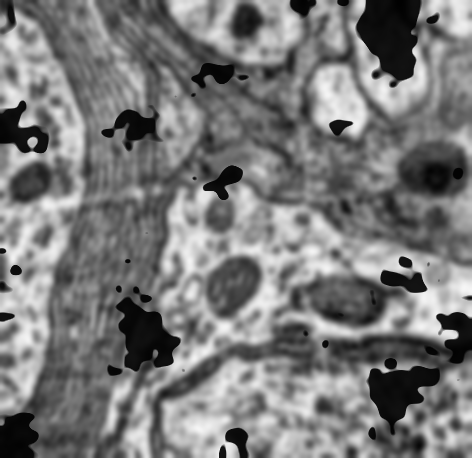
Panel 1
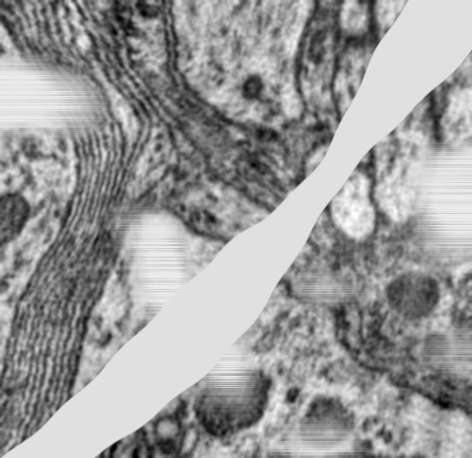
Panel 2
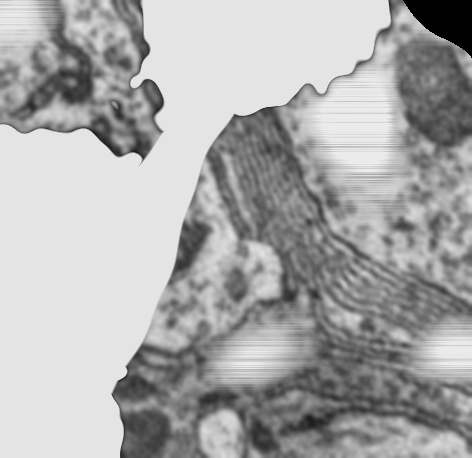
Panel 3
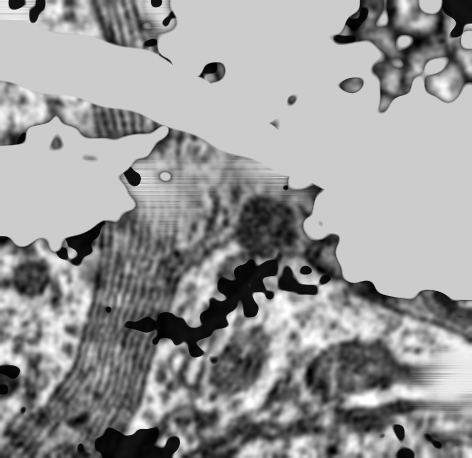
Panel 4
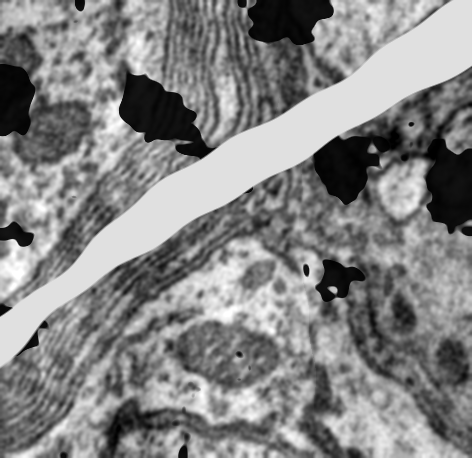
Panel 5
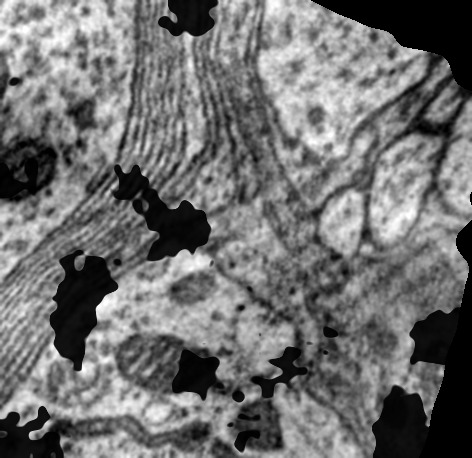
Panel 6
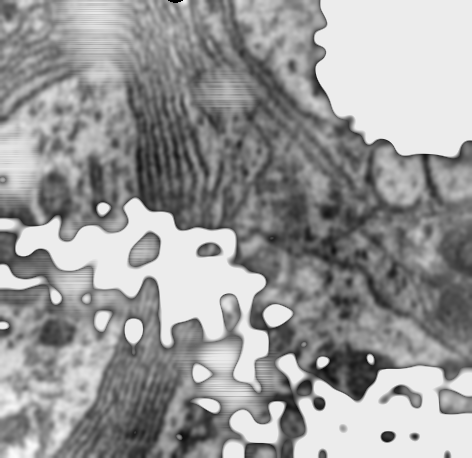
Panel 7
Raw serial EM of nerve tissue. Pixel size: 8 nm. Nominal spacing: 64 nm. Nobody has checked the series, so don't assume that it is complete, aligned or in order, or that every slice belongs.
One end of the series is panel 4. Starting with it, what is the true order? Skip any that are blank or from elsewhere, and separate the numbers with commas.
4, 7, 1, 2, 6, 5, 3

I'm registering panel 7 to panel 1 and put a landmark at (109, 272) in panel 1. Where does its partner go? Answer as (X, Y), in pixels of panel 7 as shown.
(153, 353)

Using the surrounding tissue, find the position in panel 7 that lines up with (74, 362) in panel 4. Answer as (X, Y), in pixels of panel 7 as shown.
(95, 398)

